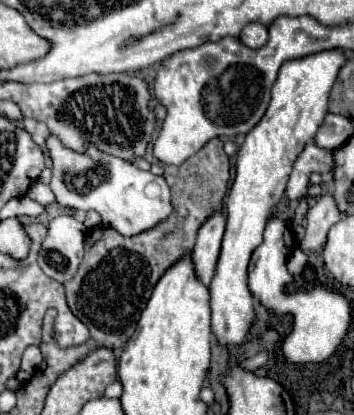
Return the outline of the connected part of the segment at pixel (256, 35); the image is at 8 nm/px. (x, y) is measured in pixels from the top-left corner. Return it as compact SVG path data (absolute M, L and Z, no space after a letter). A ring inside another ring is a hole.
M248 24L242 34L240 34L240 40L250 46L252 49L257 49L266 44L266 28L262 24ZM254 42L254 44L252 44Z

